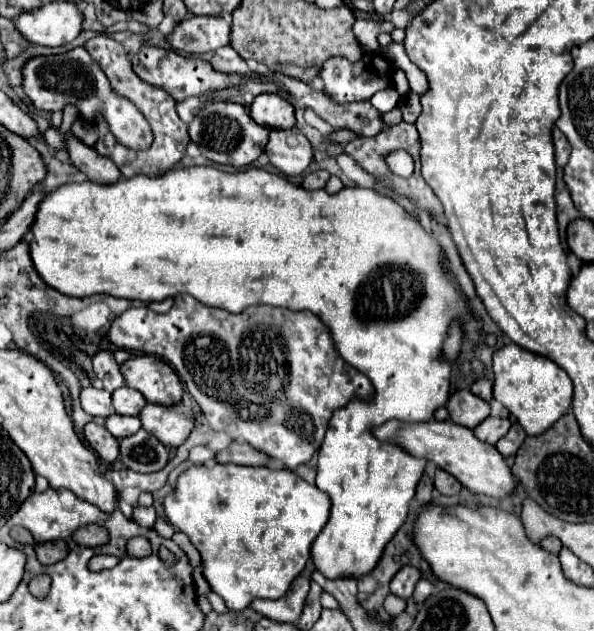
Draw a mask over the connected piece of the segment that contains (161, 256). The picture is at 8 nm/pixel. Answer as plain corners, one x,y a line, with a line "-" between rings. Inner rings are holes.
185,167
185,169
171,169
169,173
163,173
161,177
137,175
133,179
121,179
115,185
97,185
91,181
61,185
59,189
47,193
47,197
41,201
31,233
33,233
33,239
29,247
31,247
31,259
35,263
35,269
39,271
41,279
47,285
51,285
53,289
69,297
89,297
95,293
107,293
107,295
121,297
121,299
137,299
137,301
151,303
151,301
165,301
169,297
187,293
199,299
201,303
205,303
207,307
221,307
229,313
241,313
249,305
273,305
273,307
285,307
293,311
307,309
315,313
323,321
323,325
329,329
333,345
339,351
339,355
349,365
353,365
355,369
359,369
371,379
375,393
369,399
351,399
345,407
339,407
337,411
333,411
333,417
329,421
329,429
327,429
327,435
323,439
323,445
317,457
317,487
331,497
331,513
329,513
329,521
325,523
325,527
321,529
321,533
317,535
311,547
311,559
313,559
313,565
329,579
359,577
359,575
369,573
377,565
383,553
383,547
391,541
391,537
397,533
397,529
407,519
411,499
415,497
415,487
425,471
427,461
413,457
411,453
407,453
393,441
379,441
373,435
373,427
383,425
385,421
391,421
391,419
403,421
403,423
431,421
435,411
443,407
449,399
451,361
443,357
443,341
449,335
449,327
453,319
461,323
465,339
469,339
473,345
479,343
481,331
483,331
483,323
475,317
467,299
461,295
459,287
449,279
449,273
445,271
443,249
415,217
411,217
397,201
373,189
343,187
339,193
331,195
325,189
305,191
303,187
293,185
285,177
267,173
265,169
257,169
257,167
251,167
247,171
237,171
237,173
225,173
215,167

